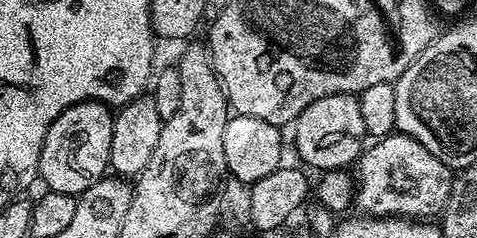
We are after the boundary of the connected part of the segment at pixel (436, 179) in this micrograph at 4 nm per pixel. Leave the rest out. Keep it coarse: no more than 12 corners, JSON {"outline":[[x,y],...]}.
{"outline":[[396,131],[353,169],[368,217],[442,214],[453,171]]}

